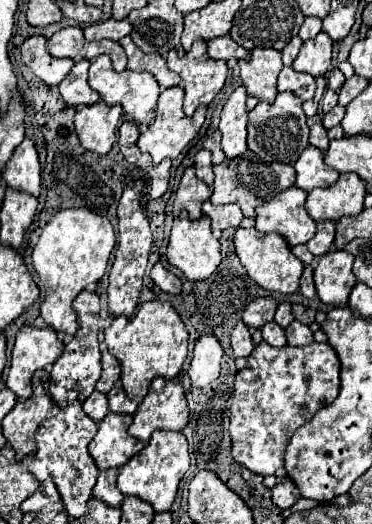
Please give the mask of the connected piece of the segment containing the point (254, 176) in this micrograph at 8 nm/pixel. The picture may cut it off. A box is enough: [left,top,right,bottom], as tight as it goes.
[210,150,296,218]

